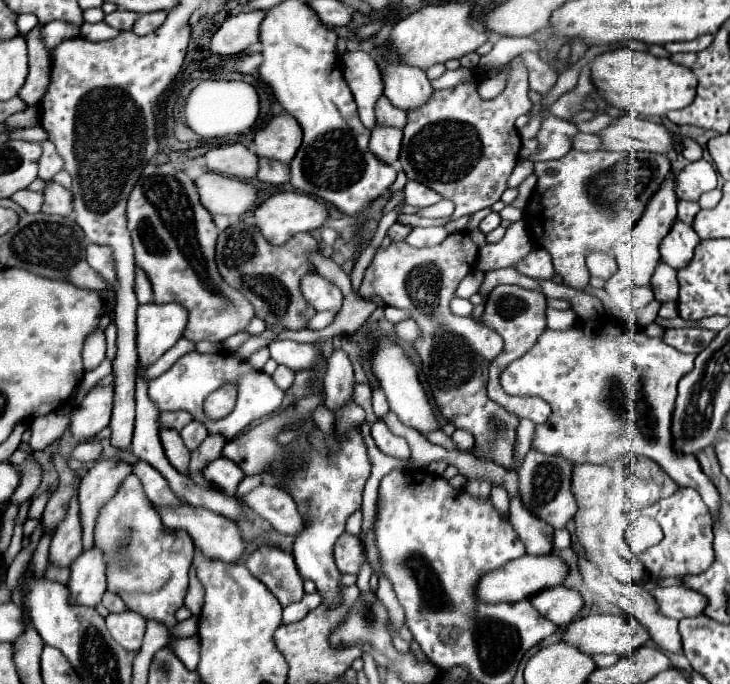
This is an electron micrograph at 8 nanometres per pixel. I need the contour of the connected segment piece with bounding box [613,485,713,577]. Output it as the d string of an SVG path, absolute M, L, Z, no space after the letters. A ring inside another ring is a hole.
M681 487L667 499L657 501L651 507L645 507L639 513L633 513L633 517L621 517L621 521L617 523L619 535L617 535L617 543L613 545L613 549L623 555L623 557L631 557L629 545L623 537L623 531L627 527L627 523L639 515L647 515L651 519L655 519L661 529L663 529L663 541L649 547L645 553L637 555L637 559L645 565L647 573L655 575L655 577L677 577L677 575L697 575L699 571L705 571L705 567L709 567L709 563L713 563L713 531L711 531L711 513L709 507L703 503L699 491L695 491L693 487Z

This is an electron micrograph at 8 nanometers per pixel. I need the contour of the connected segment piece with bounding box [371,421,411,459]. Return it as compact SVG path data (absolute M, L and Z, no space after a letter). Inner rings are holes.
M375 421L375 423L371 425L371 435L373 435L377 447L379 447L385 455L397 457L397 459L409 459L411 451L409 451L407 441L405 441L403 437L393 435L383 421Z

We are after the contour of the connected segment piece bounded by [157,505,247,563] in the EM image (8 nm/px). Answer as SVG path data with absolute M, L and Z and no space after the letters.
M181 505L181 507L171 507L171 509L157 507L157 511L161 513L161 519L169 529L185 529L191 535L195 547L213 559L233 563L233 561L239 561L247 549L247 539L239 531L237 523L231 519L225 519L223 515L217 515L213 511L205 511L205 509L193 507L193 505Z

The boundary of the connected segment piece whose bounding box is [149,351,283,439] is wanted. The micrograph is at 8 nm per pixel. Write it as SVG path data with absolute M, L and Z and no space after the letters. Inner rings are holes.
M187 353L183 355L171 369L167 369L161 377L153 379L149 383L149 397L153 399L153 403L157 405L159 411L177 411L177 409L185 409L193 415L193 419L205 423L205 427L209 429L209 433L221 433L227 439L233 439L237 433L241 433L251 421L255 419L263 419L269 413L277 411L281 407L283 401L283 391L273 383L273 379L263 373L263 371L253 371L245 360L231 357L227 353L215 353L215 355L199 355L199 353ZM236 381L238 384L238 397L235 409L219 419L213 421L205 415L203 411L203 401L215 389L219 389L221 385Z

